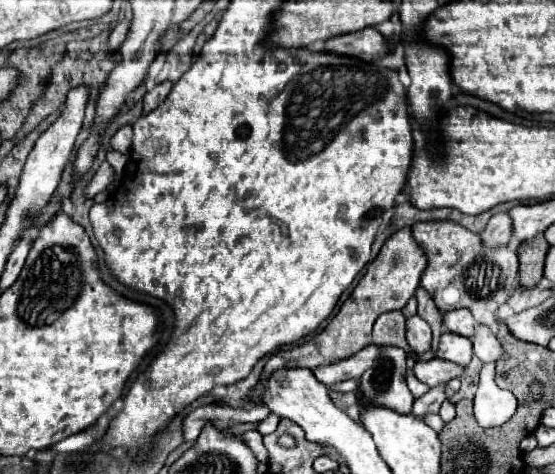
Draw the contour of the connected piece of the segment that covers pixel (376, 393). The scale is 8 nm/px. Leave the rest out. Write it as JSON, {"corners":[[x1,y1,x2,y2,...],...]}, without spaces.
{"corners":[[379,346,379,358,377,362,361,376,361,390,365,394,365,402,379,404,379,406,391,406,391,410,397,410,401,414,409,414,413,406,413,394,409,392,405,384,407,376,407,354,405,350,397,346]]}

